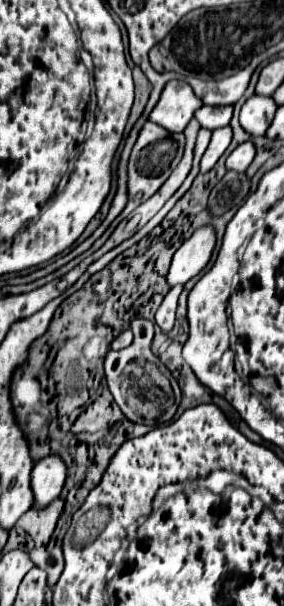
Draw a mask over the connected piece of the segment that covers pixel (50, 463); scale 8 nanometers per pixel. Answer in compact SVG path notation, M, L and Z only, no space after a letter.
M57 455L41 459L31 473L31 489L33 489L31 509L45 509L45 505L49 505L53 499L59 497L63 483L65 483L65 463Z

